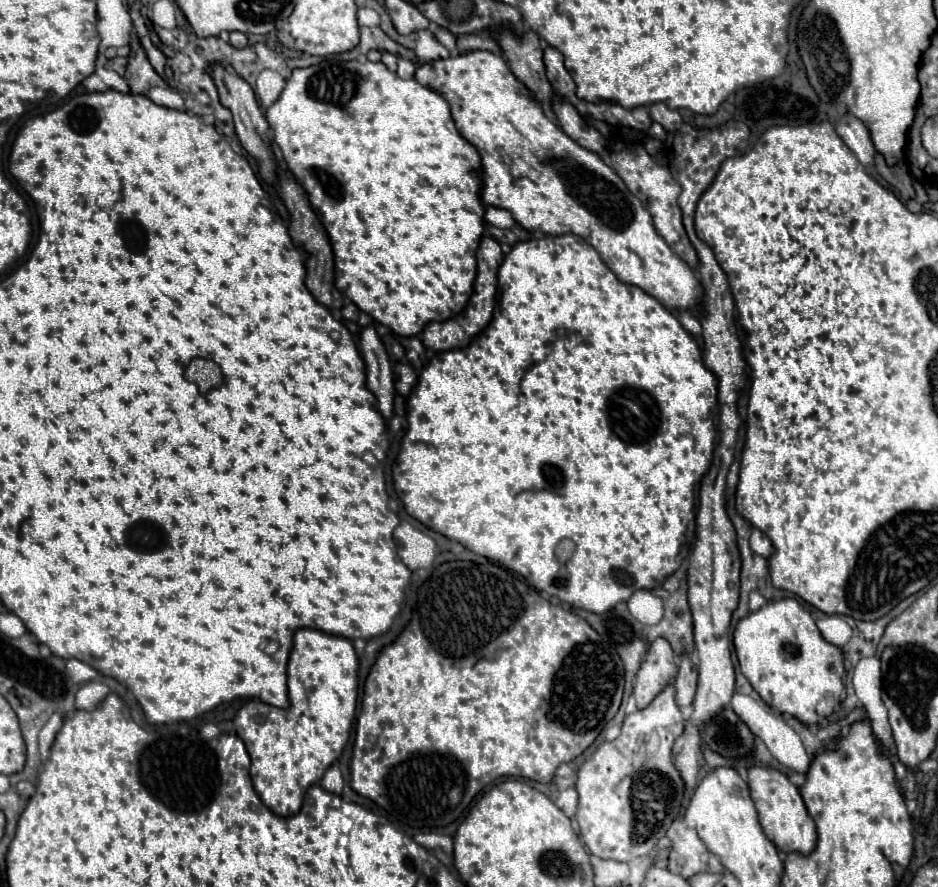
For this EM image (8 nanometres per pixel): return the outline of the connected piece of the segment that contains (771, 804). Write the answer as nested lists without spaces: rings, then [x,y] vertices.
[[[752,766],[748,770],[748,786],[750,786],[750,796],[754,800],[754,806],[758,810],[762,830],[768,836],[768,840],[772,840],[784,852],[800,852],[800,854],[812,852],[818,838],[816,826],[802,802],[798,788],[786,778],[786,774],[774,768]]]

